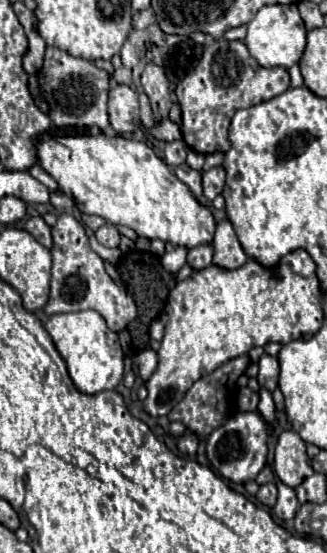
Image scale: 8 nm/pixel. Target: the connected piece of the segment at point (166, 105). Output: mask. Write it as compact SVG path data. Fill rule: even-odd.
M148 63L142 73L142 87L150 99L156 121L166 119L168 111L172 107L172 99L170 99L170 91L168 91L168 79L166 79L162 67Z

